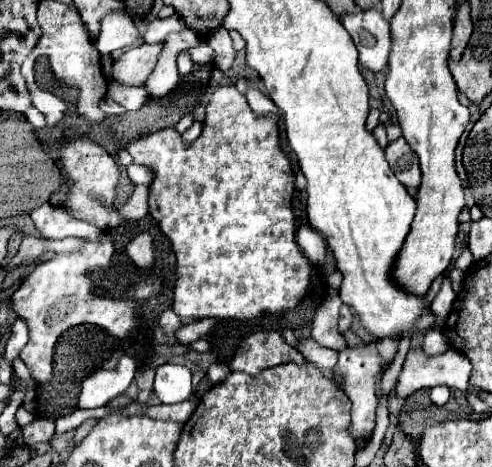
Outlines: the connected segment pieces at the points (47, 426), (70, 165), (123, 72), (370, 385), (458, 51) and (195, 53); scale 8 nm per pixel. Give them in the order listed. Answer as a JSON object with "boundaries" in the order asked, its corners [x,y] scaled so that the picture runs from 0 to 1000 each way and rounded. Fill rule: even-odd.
{"boundaries":[[[[73,893],[73,897],[65,901],[65,910],[57,910],[57,914],[45,919],[45,927],[49,927],[49,949],[53,949],[53,953],[102,944],[106,931],[110,931],[110,901]]],[[[150,298],[142,306],[122,306],[122,349],[130,353],[130,375],[138,379],[138,422],[130,443],[150,465],[179,473],[187,482],[224,490],[244,478],[244,460],[232,443],[240,358],[232,340],[183,298]]],[[[293,92],[280,101],[256,105],[240,131],[228,131],[224,169],[244,182],[260,182],[260,186],[297,182],[297,169],[317,139],[325,101],[329,96],[297,96]]],[[[785,722],[785,726],[760,726],[744,734],[744,743],[707,743],[703,752],[691,752],[687,777],[675,794],[675,816],[683,829],[691,829],[707,854],[715,859],[715,901],[711,901],[711,927],[728,953],[728,961],[740,961],[760,927],[764,914],[764,807],[789,790],[789,782],[801,773],[809,756],[809,726],[805,722]]],[[[939,6],[927,24],[923,36],[923,79],[919,79],[919,105],[915,105],[915,122],[919,126],[935,126],[951,84],[959,71],[959,45],[955,45],[955,6]]],[[[427,96],[394,101],[394,105],[386,105],[386,118],[390,118],[390,131],[407,135],[407,139],[427,139],[435,131],[435,105]]]]}

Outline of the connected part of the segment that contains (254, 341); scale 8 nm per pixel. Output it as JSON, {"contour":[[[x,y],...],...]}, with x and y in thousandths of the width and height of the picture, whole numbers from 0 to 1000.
{"contour":[[[520,709],[488,734],[463,782],[472,794],[524,803],[545,786],[561,786],[585,773],[618,782],[610,756],[598,743],[589,743],[565,709]]]}

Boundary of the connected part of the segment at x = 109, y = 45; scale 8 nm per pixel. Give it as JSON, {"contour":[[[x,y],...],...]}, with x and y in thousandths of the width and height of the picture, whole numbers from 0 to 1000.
{"contour":[[[244,24],[220,28],[220,36],[207,41],[207,66],[195,88],[195,101],[203,113],[224,118],[232,105],[256,105],[272,92],[280,92],[280,62],[272,45]]]}

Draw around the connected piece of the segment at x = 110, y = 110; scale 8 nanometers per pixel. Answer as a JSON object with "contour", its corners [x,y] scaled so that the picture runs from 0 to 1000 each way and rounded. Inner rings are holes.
{"contour":[[[215,203],[207,216],[203,216],[203,233],[215,242],[215,246],[244,246],[244,242],[252,242],[256,233],[244,221],[238,221],[224,208],[224,203]]]}

